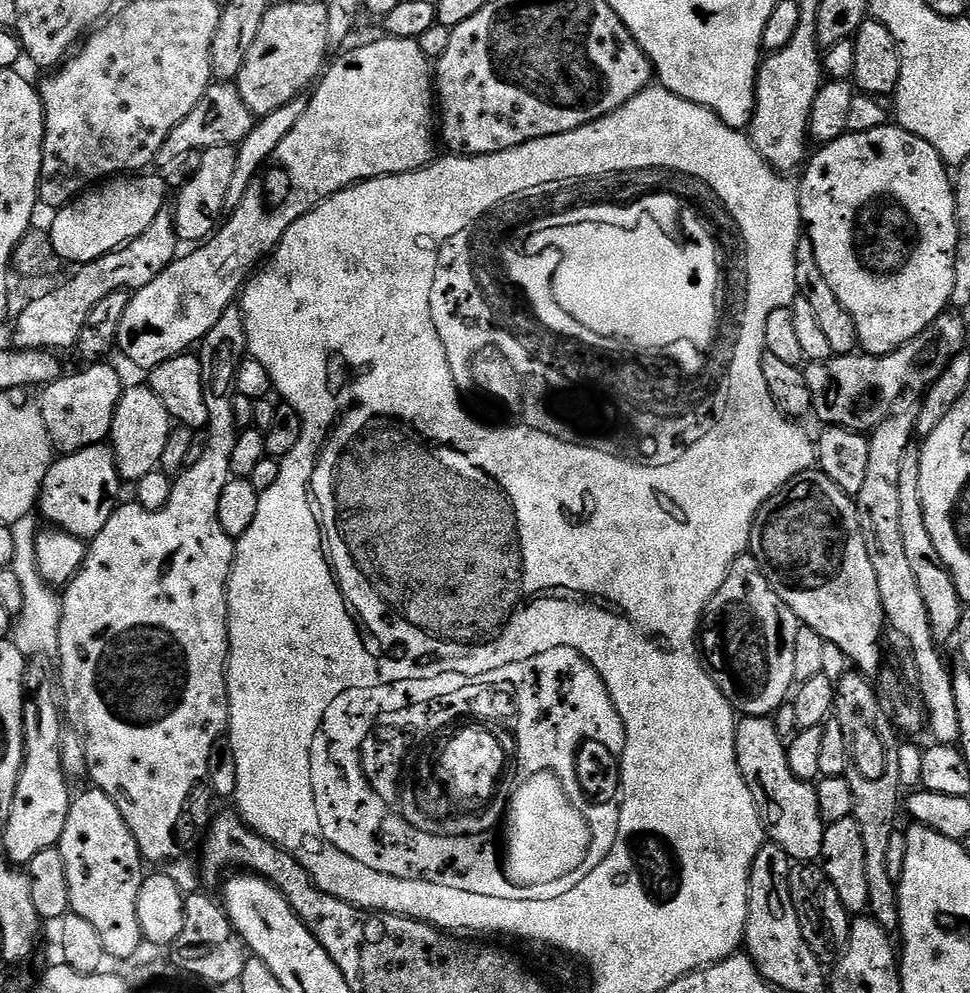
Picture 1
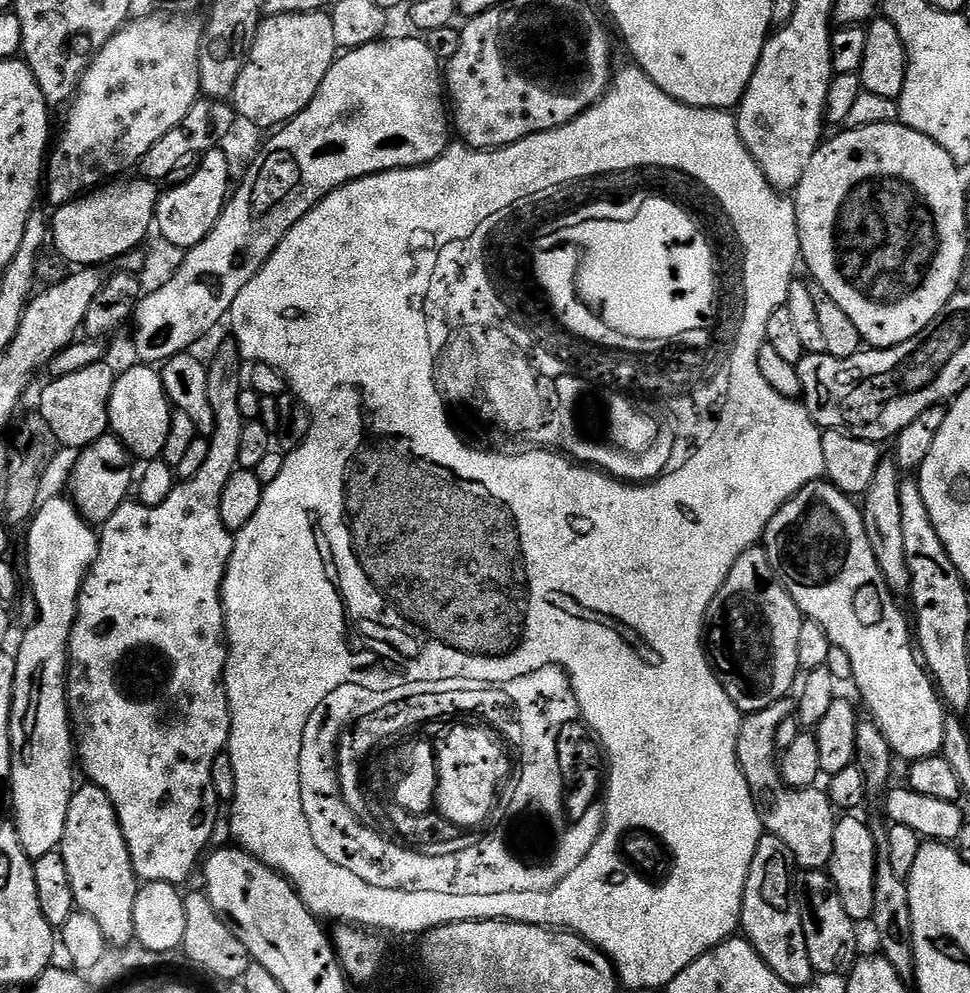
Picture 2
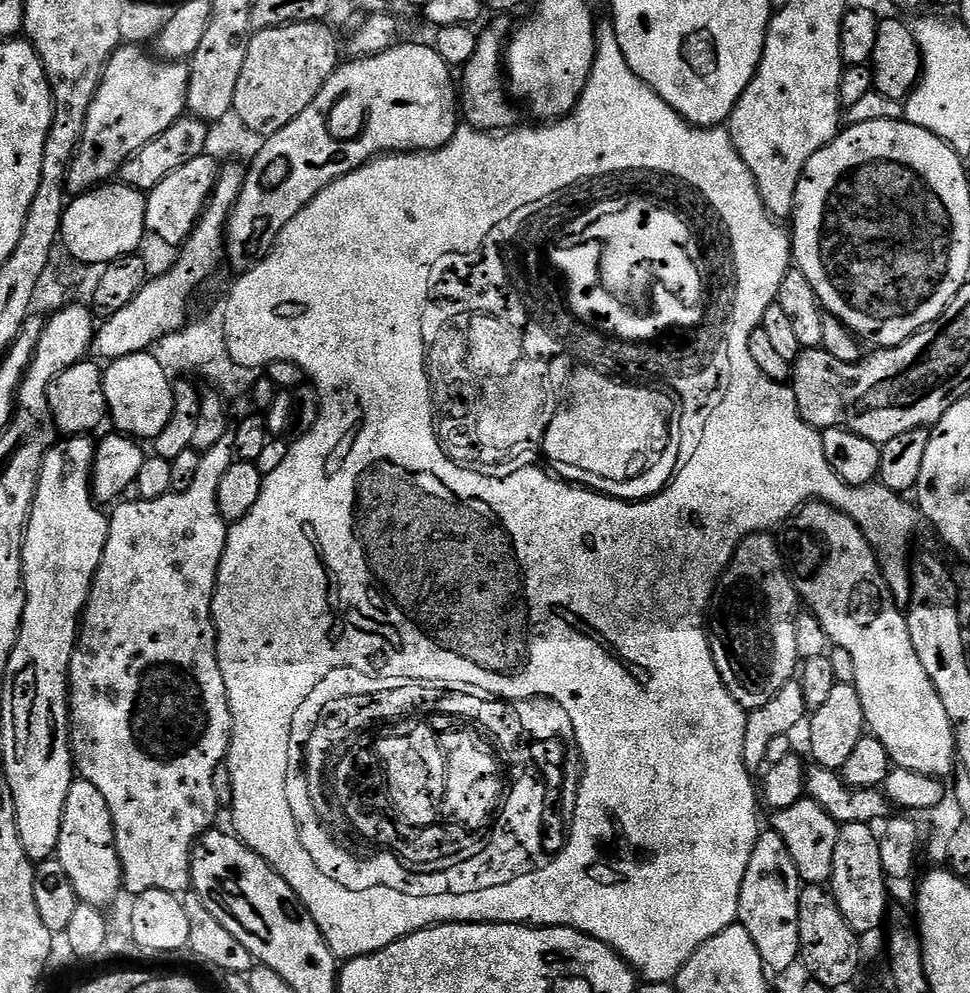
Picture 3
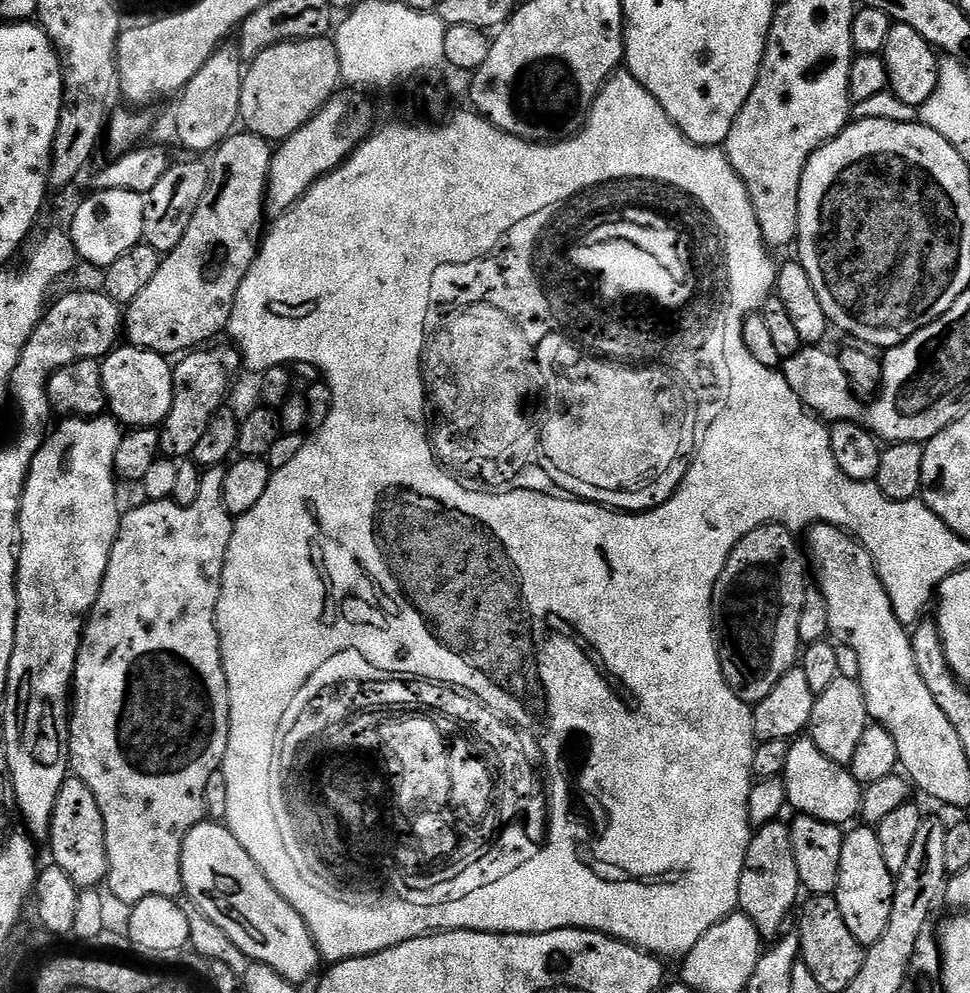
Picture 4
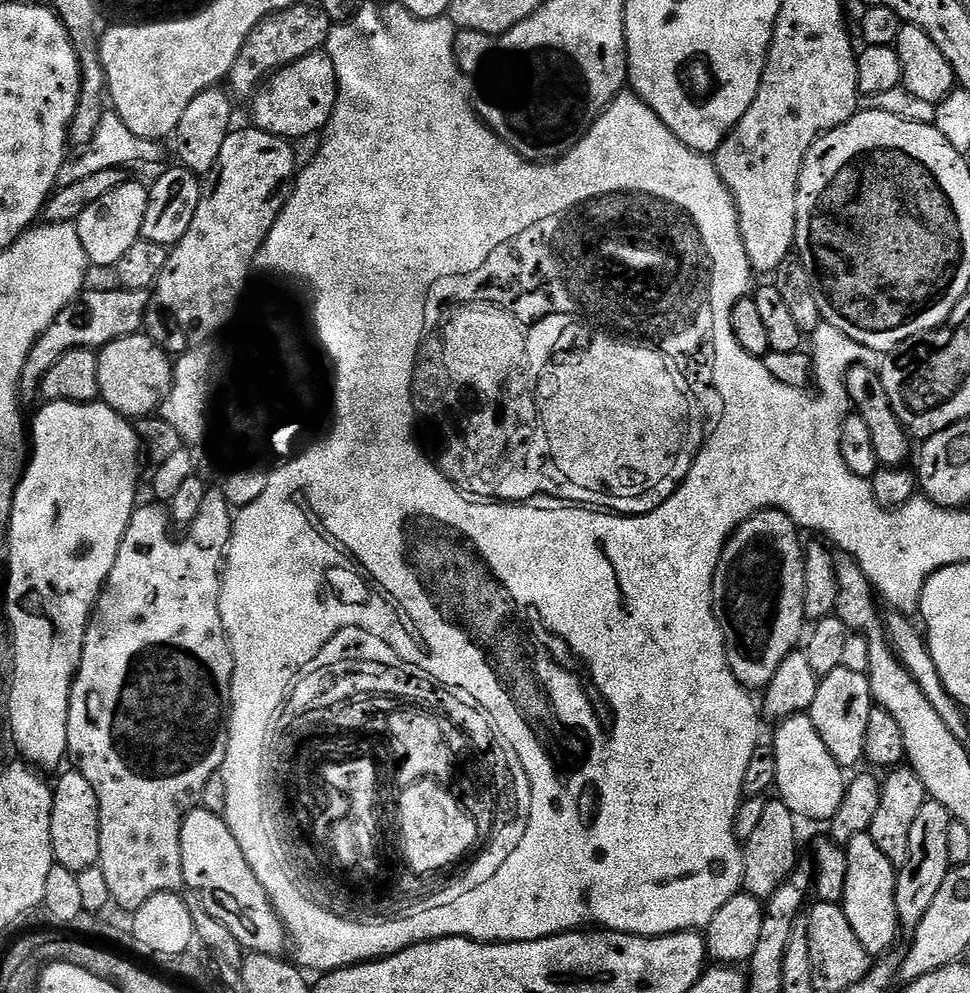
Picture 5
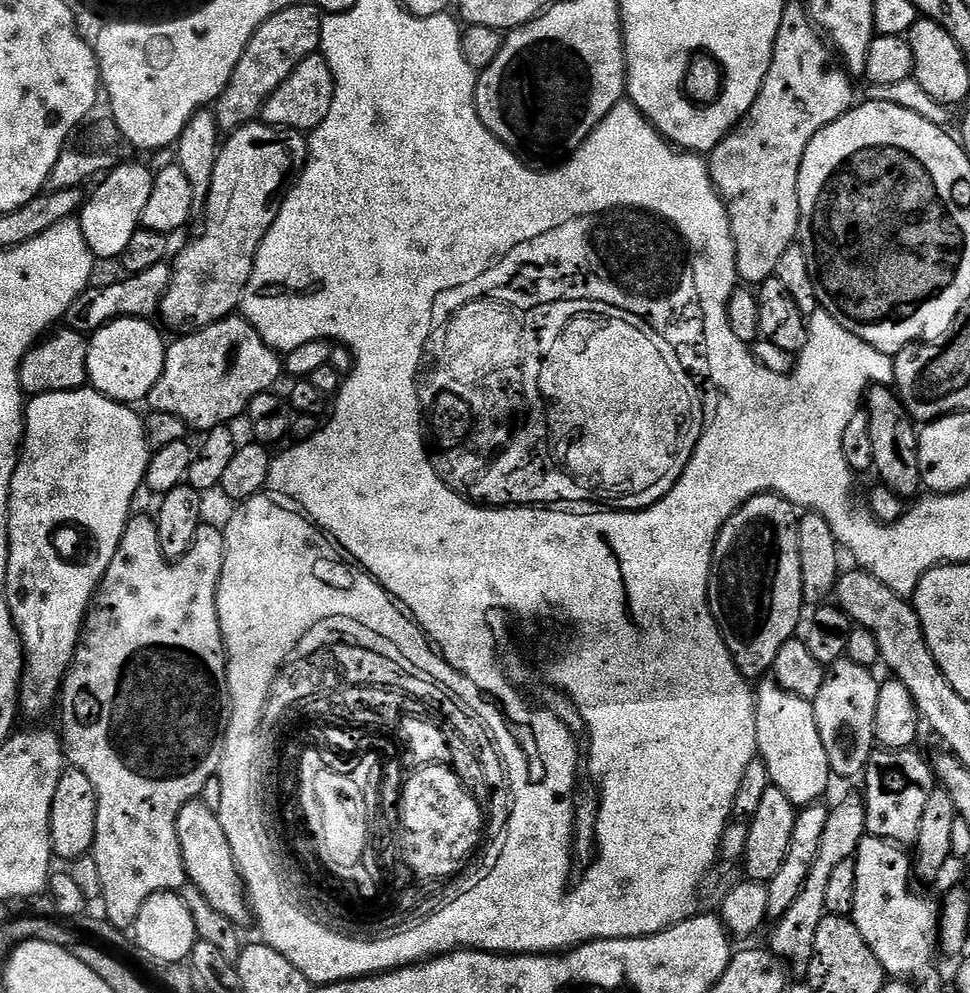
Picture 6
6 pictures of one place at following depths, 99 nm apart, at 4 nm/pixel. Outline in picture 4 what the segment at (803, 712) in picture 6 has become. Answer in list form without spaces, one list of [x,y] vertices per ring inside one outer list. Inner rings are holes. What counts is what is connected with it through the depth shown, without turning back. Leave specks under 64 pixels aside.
[[[797,738],[789,743],[782,779],[788,795],[788,808],[794,810],[793,813],[841,826],[851,825],[851,820],[855,821],[860,815],[864,788],[854,778],[851,767],[826,758],[811,738]]]

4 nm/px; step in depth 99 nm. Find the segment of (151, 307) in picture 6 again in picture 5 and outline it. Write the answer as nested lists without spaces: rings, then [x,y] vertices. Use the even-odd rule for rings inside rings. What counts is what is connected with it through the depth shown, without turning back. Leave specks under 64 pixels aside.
[[[121,287],[118,290],[110,290],[110,294],[94,294],[83,291],[76,299],[72,300],[50,322],[50,326],[34,342],[30,354],[26,358],[26,366],[22,370],[18,388],[25,397],[36,396],[40,380],[66,354],[75,348],[90,348],[99,350],[105,344],[121,340],[123,336],[135,336],[143,329],[144,311],[148,309],[147,291],[131,292]]]

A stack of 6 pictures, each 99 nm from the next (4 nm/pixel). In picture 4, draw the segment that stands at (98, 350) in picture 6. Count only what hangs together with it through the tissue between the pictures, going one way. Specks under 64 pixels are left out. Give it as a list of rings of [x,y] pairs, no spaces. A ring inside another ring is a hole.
[[[120,346],[103,357],[100,369],[107,411],[121,425],[135,430],[163,424],[174,398],[173,365],[165,357],[145,348]]]

